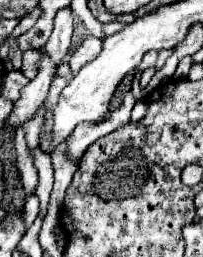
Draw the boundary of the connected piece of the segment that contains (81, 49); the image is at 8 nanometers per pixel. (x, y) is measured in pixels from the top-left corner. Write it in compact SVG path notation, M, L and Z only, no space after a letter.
M86 38L78 48L76 48L76 52L70 56L70 68L72 68L72 74L78 74L78 70L86 64L86 62L90 62L90 60L94 60L94 56L98 56L98 52L102 50L102 40L100 38Z

